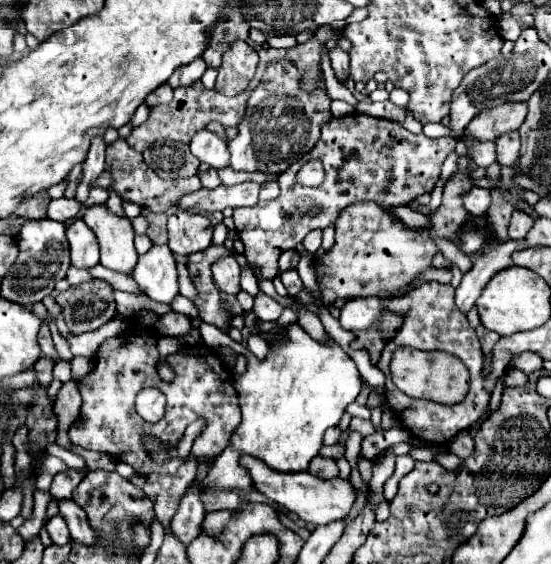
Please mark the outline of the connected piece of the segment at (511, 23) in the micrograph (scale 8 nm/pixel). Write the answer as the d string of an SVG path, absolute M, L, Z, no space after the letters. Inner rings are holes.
M502 18L500 20L500 36L504 40L518 40L520 32L522 32L522 26L516 18Z

